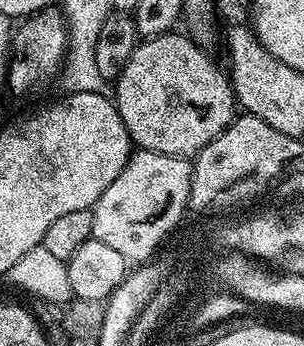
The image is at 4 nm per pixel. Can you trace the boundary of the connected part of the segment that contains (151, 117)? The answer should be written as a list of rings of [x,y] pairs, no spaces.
[[[187,34],[153,35],[137,42],[126,69],[114,80],[114,102],[128,136],[141,151],[194,157],[238,114],[229,76]]]

